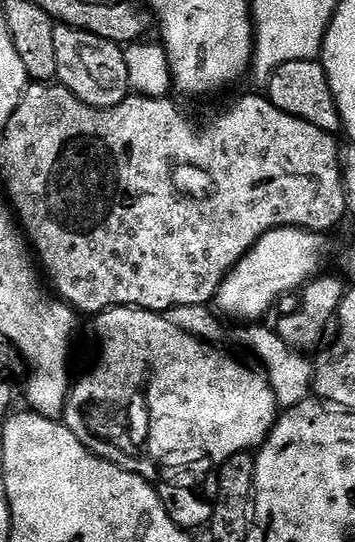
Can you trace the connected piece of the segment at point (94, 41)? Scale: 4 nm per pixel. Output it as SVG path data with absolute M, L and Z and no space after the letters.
M55 23L52 39L56 46L57 83L80 98L80 102L93 108L111 108L131 95L123 45L96 38L96 34L88 34L60 23Z

